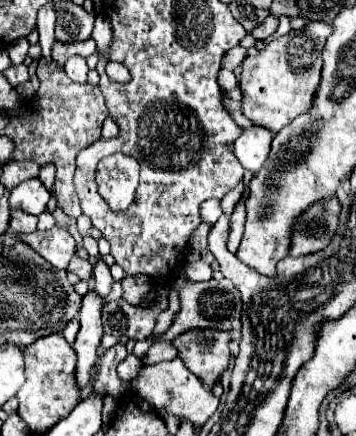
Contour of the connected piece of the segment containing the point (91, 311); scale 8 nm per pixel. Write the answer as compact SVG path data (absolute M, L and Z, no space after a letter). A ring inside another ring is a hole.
M90 291L82 299L82 309L80 309L80 331L74 341L74 351L76 351L76 377L78 377L78 389L84 389L90 381L90 373L98 361L98 347L100 347L100 337L102 337L102 321L100 321L100 311L102 311L102 299L96 291Z

